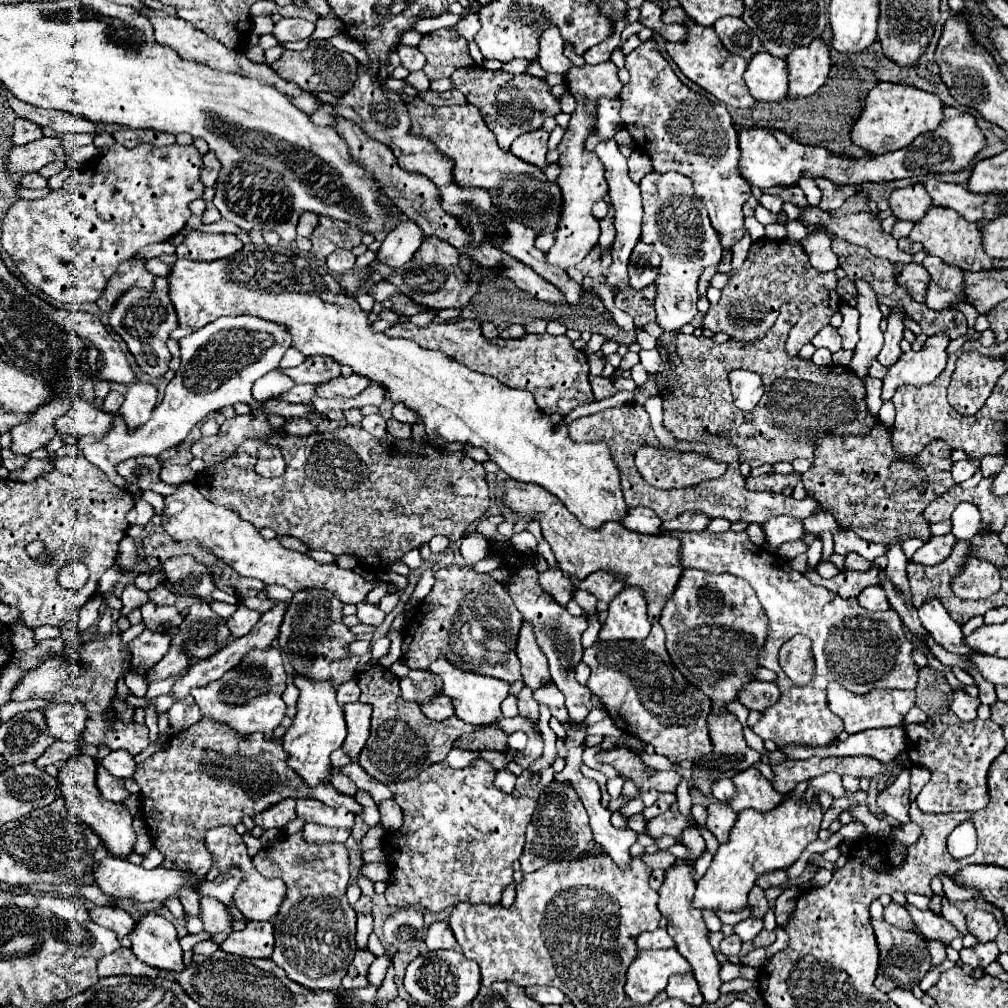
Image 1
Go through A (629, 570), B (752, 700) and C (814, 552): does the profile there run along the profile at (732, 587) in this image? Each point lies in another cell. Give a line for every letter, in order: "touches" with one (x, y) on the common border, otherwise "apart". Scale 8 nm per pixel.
A: touches (673, 591)
B: touches (741, 687)
C: apart

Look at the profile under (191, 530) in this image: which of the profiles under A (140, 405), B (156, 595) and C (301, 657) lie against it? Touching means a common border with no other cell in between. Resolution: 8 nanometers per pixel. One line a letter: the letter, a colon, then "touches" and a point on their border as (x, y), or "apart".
A: apart
B: apart
C: touches (322, 589)

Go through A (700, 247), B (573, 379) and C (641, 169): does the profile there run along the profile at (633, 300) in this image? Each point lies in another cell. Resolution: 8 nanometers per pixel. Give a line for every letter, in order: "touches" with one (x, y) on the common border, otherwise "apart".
A: touches (653, 303)
B: apart
C: apart

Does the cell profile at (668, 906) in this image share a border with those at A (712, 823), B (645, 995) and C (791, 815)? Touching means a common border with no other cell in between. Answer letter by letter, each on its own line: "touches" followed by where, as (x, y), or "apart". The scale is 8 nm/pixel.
A: apart
B: touches (685, 958)
C: touches (693, 897)

